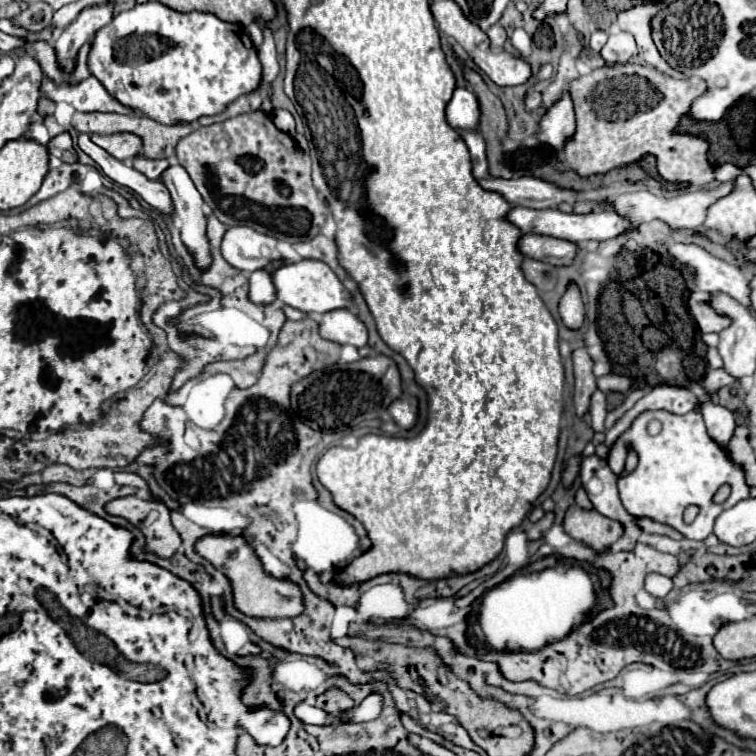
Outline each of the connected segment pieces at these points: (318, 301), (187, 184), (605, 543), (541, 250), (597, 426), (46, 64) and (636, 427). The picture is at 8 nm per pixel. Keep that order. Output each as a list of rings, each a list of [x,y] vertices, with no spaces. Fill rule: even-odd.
[[[301,259],[291,265],[281,265],[271,273],[273,285],[277,289],[277,299],[305,313],[327,313],[341,307],[353,307],[351,293],[343,287],[339,277],[329,269],[327,263],[319,259]]]
[[[171,165],[167,169],[167,175],[163,175],[161,181],[171,191],[171,197],[173,197],[173,203],[175,203],[175,227],[179,227],[179,231],[181,231],[183,245],[191,253],[195,267],[201,269],[201,271],[207,271],[213,263],[213,257],[211,257],[211,243],[209,243],[209,237],[207,237],[207,219],[201,211],[203,197],[199,195],[199,191],[195,189],[191,177],[187,175],[187,171],[181,165]]]
[[[569,507],[563,527],[571,539],[591,547],[597,553],[605,551],[609,545],[613,545],[623,535],[621,523],[607,519],[595,509],[585,511],[579,507]]]
[[[521,235],[517,249],[525,257],[533,257],[555,267],[571,265],[577,253],[575,243],[555,239],[555,237],[545,237],[545,235]]]
[[[595,391],[593,397],[591,397],[591,421],[593,421],[593,429],[597,433],[605,433],[605,415],[607,415],[607,409],[605,409],[605,393],[603,391]]]
[[[45,41],[31,43],[31,45],[27,45],[27,53],[33,55],[41,63],[45,75],[51,75],[51,79],[67,79],[63,75],[63,71],[59,71],[59,67],[55,63],[55,49],[49,43],[45,43]]]
[[[645,411],[641,413],[633,425],[617,439],[615,447],[609,451],[607,457],[611,469],[619,475],[619,495],[623,499],[623,505],[627,511],[635,517],[649,517],[659,523],[665,523],[669,527],[675,527],[679,533],[683,533],[687,539],[705,539],[711,535],[711,527],[715,517],[733,507],[735,503],[749,497],[749,487],[743,479],[743,469],[735,467],[731,459],[727,459],[727,451],[721,449],[705,429],[705,421],[701,413],[685,413],[675,415],[669,411]],[[649,421],[661,421],[661,433],[649,435],[647,425]],[[629,451],[635,451],[639,455],[639,465],[633,473],[623,475],[625,469],[625,455]],[[721,485],[731,487],[729,499],[723,503],[715,503],[713,495]],[[689,505],[697,505],[699,513],[691,525],[685,525],[683,511]]]

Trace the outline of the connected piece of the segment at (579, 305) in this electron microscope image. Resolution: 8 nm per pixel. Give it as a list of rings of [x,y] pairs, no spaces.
[[[571,285],[567,289],[567,293],[563,295],[561,305],[559,305],[559,313],[561,313],[563,323],[569,329],[577,329],[583,325],[583,301],[581,301],[579,289],[575,285]]]

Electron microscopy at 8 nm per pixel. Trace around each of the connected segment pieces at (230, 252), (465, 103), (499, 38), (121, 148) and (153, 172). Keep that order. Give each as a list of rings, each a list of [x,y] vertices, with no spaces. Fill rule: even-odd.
[[[239,225],[225,231],[221,239],[221,255],[231,267],[249,273],[267,267],[271,261],[281,259],[275,237]]]
[[[455,87],[445,107],[445,119],[453,129],[477,129],[475,119],[479,119],[479,103],[475,103],[475,93],[467,87]]]
[[[501,25],[491,27],[491,29],[487,31],[487,37],[489,37],[489,41],[491,41],[491,49],[503,47],[503,43],[507,41],[507,33],[505,33],[505,29],[503,29]]]
[[[117,133],[117,135],[91,135],[91,141],[105,149],[111,157],[123,161],[139,155],[141,139],[133,133]]]
[[[135,159],[133,161],[135,169],[141,171],[143,175],[147,175],[149,179],[159,179],[161,173],[169,167],[169,161],[167,159]]]

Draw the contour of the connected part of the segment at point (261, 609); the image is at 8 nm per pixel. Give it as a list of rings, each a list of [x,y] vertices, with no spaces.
[[[205,535],[201,539],[197,539],[195,543],[195,553],[201,555],[203,559],[207,559],[215,569],[219,569],[233,587],[233,601],[235,607],[249,617],[257,617],[257,619],[277,619],[277,617],[297,617],[299,613],[303,613],[303,601],[301,601],[301,591],[295,583],[287,581],[287,579],[273,579],[269,577],[261,563],[257,561],[253,549],[249,547],[249,543],[239,537],[239,535]]]

